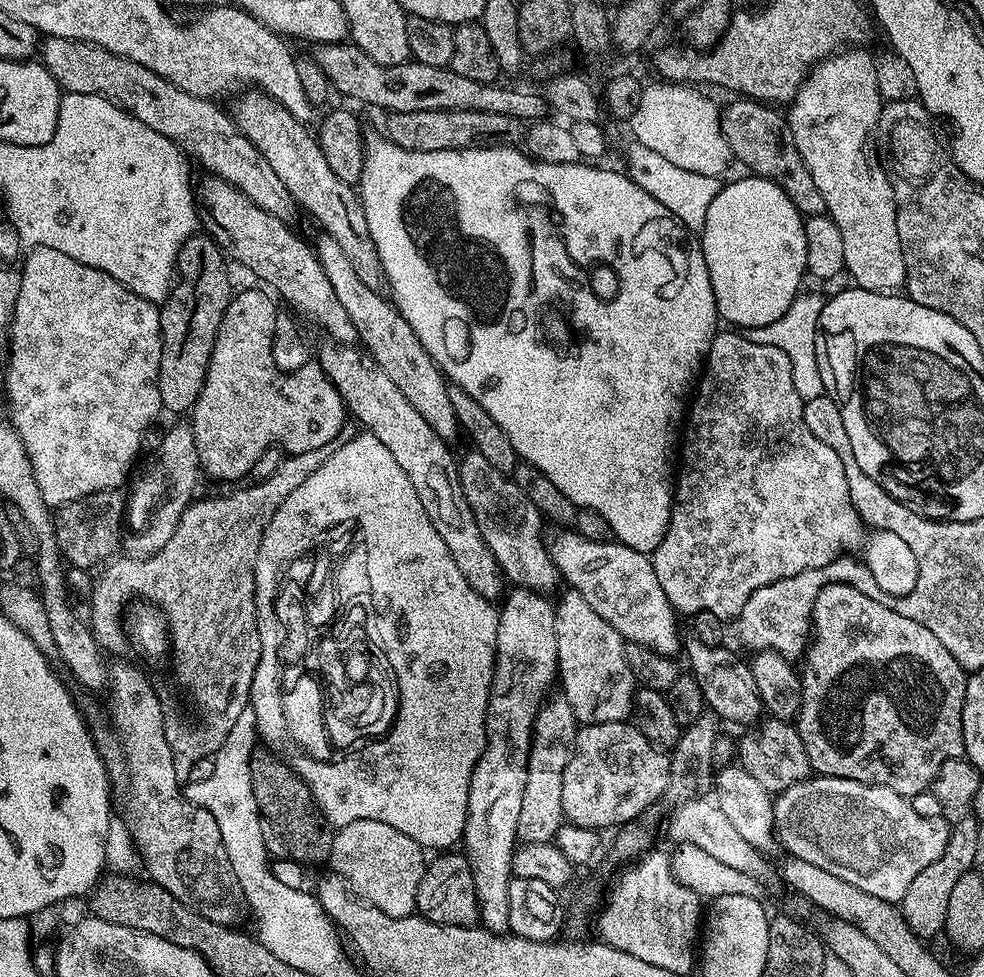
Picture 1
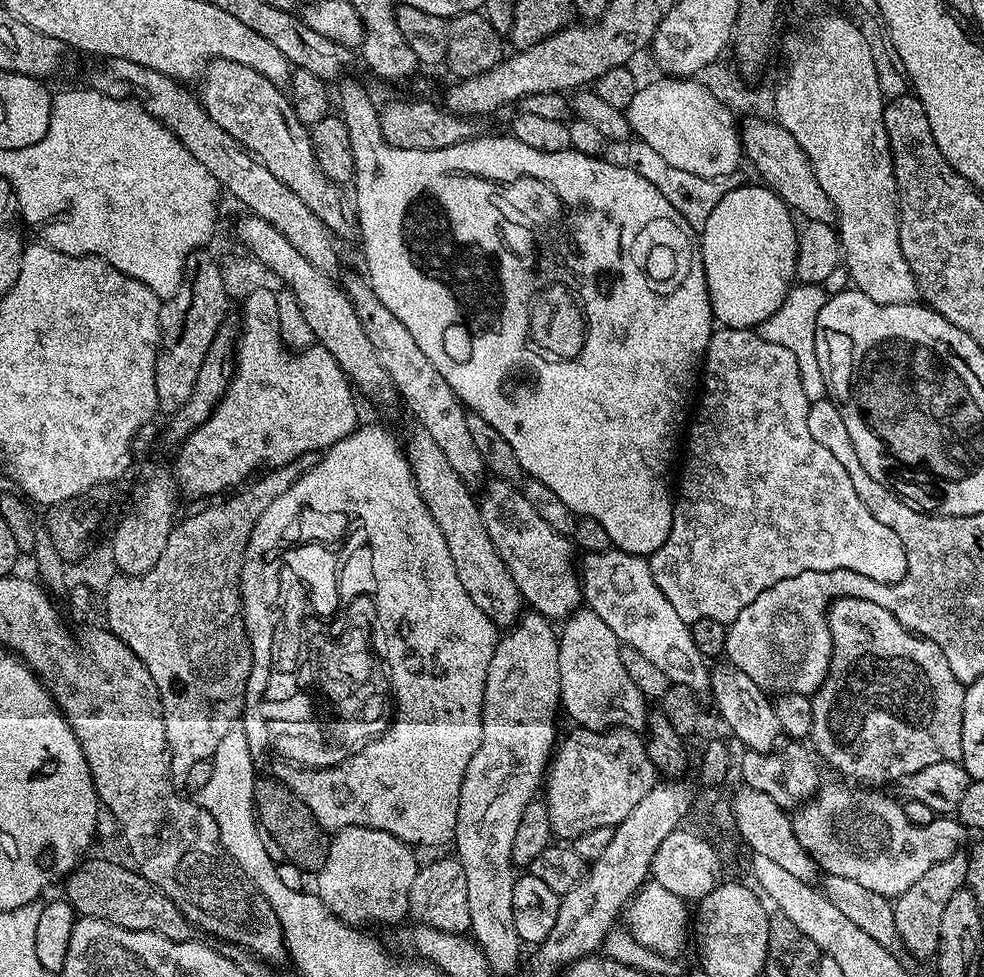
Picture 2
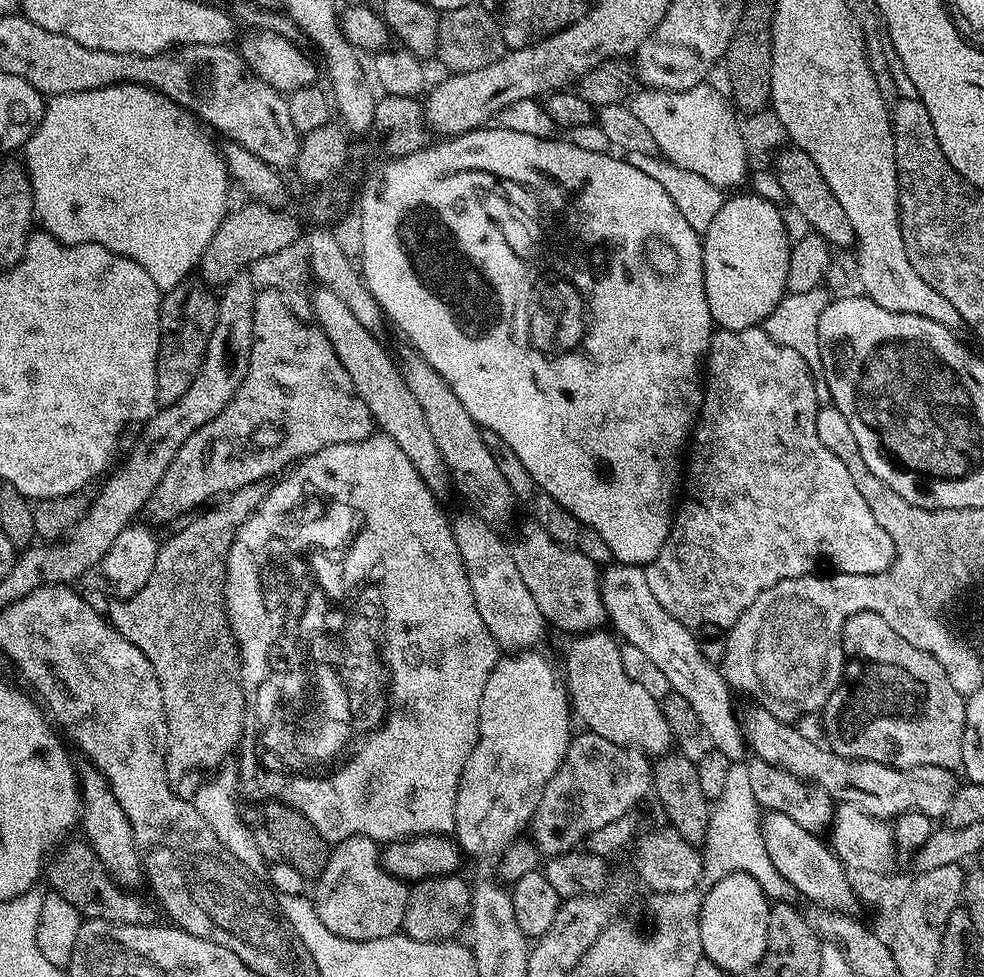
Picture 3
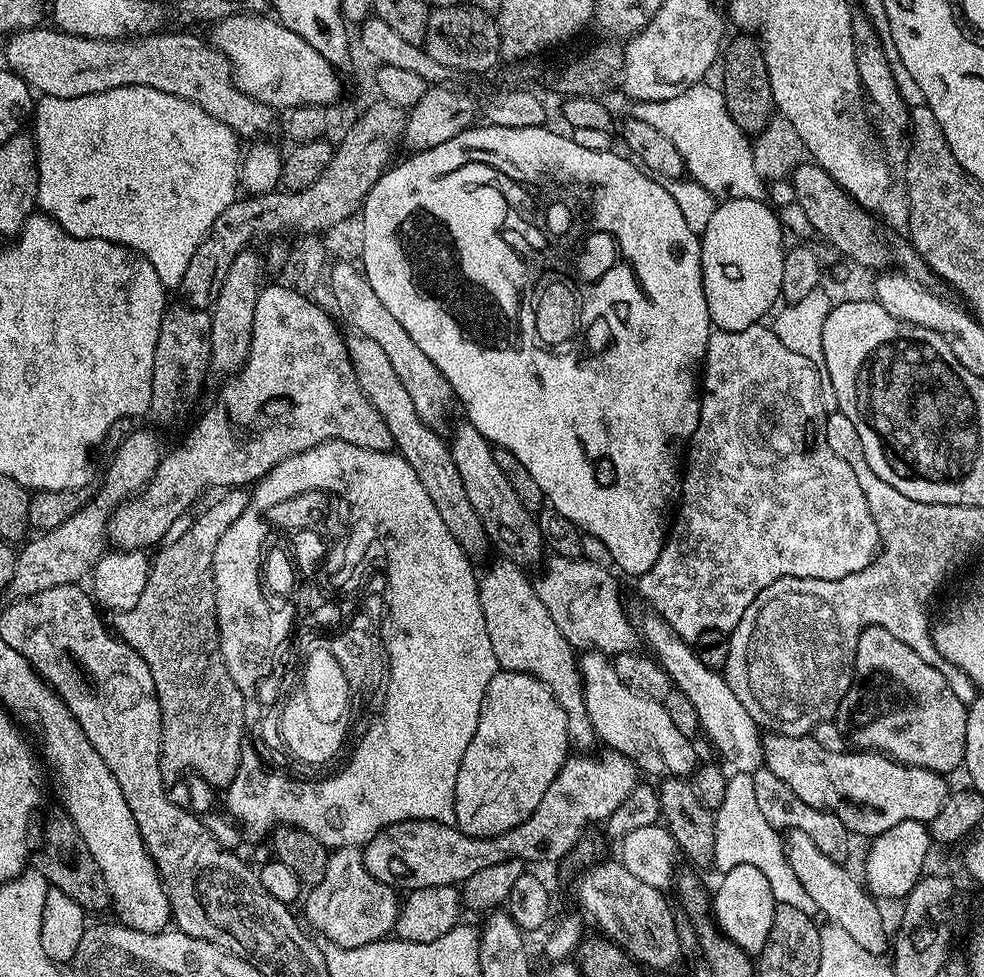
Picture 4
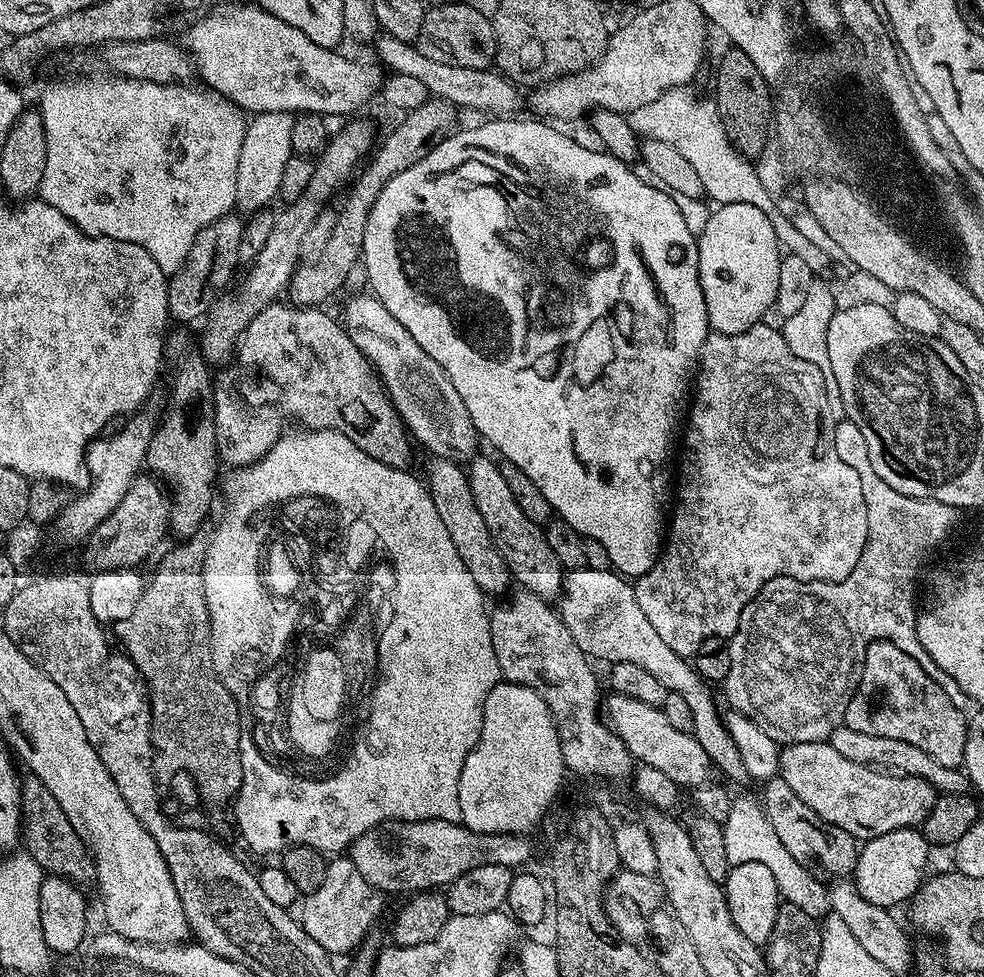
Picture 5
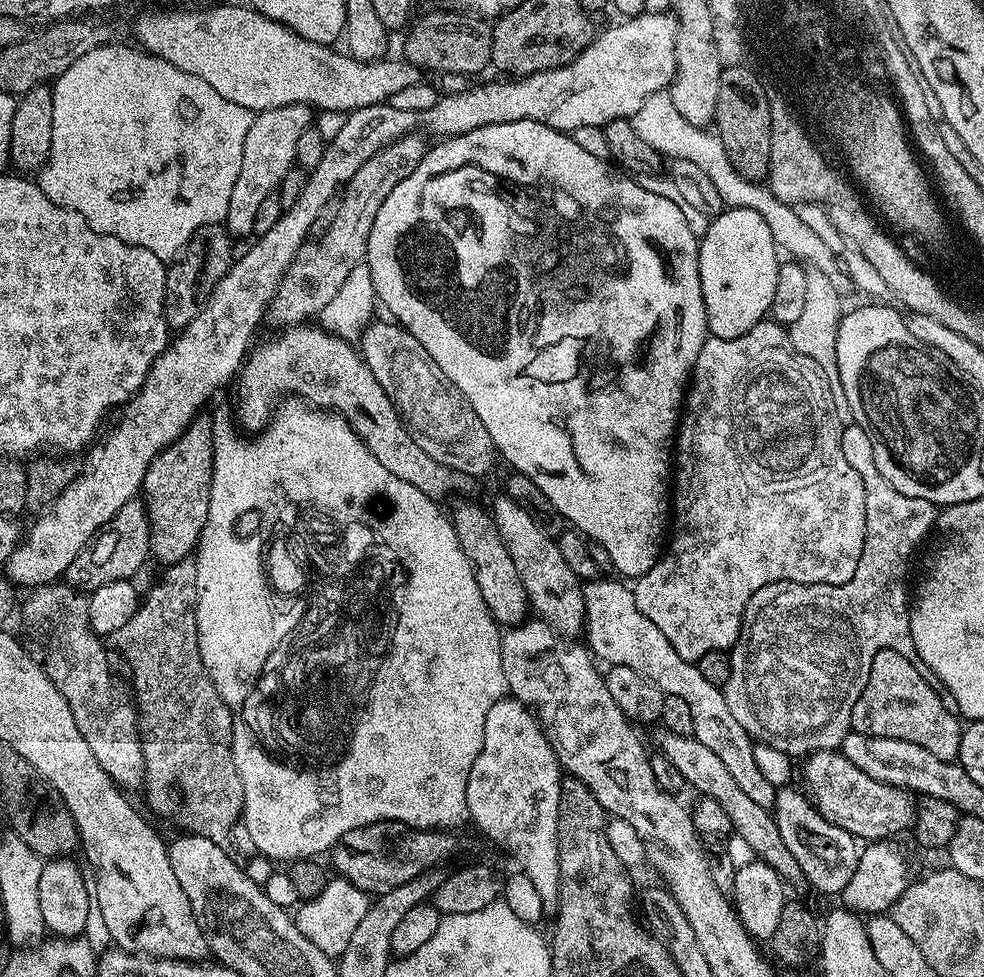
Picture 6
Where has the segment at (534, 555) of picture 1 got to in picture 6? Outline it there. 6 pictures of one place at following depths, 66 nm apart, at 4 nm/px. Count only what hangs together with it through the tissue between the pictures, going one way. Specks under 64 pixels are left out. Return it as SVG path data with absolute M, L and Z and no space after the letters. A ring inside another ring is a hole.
M612 578L589 580L582 588L584 592L584 631L582 636L586 641L588 651L597 661L605 660L605 665L617 664L618 666L630 666L630 670L638 670L638 674L642 674L642 678L654 682L654 686L658 686L658 690L662 690L665 696L677 696L685 700L686 706L690 706L690 715L694 717L696 740L702 742L702 746L707 746L722 761L726 766L726 771L734 778L734 782L738 782L738 787L751 800L758 802L758 806L771 809L776 802L776 788L770 782L766 782L766 778L762 778L762 770L758 770L758 762L754 762L754 741L746 730L742 730L742 726L738 726L734 714L730 714L730 706L726 702L722 689L714 686L711 682L706 682L706 678L702 678L702 673L697 670L695 663L682 659L678 650L674 650L674 646L670 646L670 642L666 642L666 634L662 634L662 630L658 630L658 626L654 626L654 622L650 622L650 618L646 618L646 614L642 614L642 610L638 610L635 591L629 585L627 588L626 585L619 584L619 582L624 583L619 579L616 579L617 581L608 579Z

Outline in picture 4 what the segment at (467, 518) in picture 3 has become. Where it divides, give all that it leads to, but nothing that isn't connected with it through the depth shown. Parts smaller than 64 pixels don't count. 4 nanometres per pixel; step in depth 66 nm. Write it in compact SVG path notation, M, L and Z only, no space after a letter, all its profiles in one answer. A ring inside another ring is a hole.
M496 558L496 561L478 576L480 585L480 605L482 606L482 618L486 618L486 634L490 634L490 646L494 646L494 658L497 665L505 672L529 672L532 676L537 676L550 691L554 698L562 706L562 710L568 719L568 739L577 749L588 750L593 743L597 743L598 737L590 718L586 714L586 702L584 701L584 681L580 679L580 669L578 667L578 652L570 642L554 626L554 618L550 618L550 613L546 606L542 606L542 598L538 598L536 585L530 579L521 565L507 558Z

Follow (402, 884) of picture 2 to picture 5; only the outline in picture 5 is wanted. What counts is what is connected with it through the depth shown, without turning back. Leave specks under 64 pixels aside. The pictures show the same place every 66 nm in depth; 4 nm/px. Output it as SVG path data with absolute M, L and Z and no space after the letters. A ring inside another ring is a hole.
M332 858L328 860L326 878L318 890L307 893L299 905L298 919L306 934L322 946L330 954L336 952L355 953L356 949L369 939L376 919L384 912L385 893L379 892L362 874L358 874L358 866L354 866L351 858Z

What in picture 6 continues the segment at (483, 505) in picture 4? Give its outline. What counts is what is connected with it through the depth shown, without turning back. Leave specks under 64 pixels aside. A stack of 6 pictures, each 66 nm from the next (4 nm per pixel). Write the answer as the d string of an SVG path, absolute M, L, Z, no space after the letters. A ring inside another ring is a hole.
M500 494L500 497L490 504L490 511L494 526L498 528L498 534L502 538L502 546L506 546L510 559L518 570L518 578L522 578L522 586L526 586L531 611L539 619L545 620L558 635L565 638L579 637L584 631L582 581L574 574L574 570L570 570L570 566L566 566L565 560L562 559L562 550L558 550L555 539L548 536L546 530L542 530L542 526L538 526L538 522L534 522L534 518L530 518L530 514L526 514L526 510L522 510L522 506L518 506L518 502L511 500L507 494Z

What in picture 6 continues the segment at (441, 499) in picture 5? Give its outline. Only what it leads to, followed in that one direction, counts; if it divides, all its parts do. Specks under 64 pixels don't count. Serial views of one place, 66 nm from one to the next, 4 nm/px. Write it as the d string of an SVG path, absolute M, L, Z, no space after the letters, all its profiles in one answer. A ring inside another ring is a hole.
M460 498L456 505L450 508L450 519L454 526L454 534L472 563L474 578L478 582L478 590L482 590L482 602L490 610L497 624L501 626L515 626L523 624L530 612L526 586L522 586L522 578L518 578L518 570L506 546L502 546L502 538L498 528L494 526L491 511L487 507L479 508L470 498Z

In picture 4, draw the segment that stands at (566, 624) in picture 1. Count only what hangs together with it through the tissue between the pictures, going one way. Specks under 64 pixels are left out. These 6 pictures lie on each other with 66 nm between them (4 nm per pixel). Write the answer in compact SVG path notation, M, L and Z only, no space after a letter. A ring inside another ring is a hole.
M585 651L579 657L578 667L580 679L584 681L586 714L601 745L604 743L611 751L630 758L641 773L649 772L655 778L688 778L696 772L698 760L693 741L674 727L661 701L630 690L630 686L618 678L608 653Z

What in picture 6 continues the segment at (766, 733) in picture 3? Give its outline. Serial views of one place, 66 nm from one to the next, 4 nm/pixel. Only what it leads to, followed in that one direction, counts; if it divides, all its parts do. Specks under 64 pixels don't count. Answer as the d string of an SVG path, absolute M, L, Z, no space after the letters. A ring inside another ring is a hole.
M840 750L813 752L803 764L803 787L816 809L834 822L834 826L842 826L842 830L855 836L857 841L887 841L915 825L917 797L905 788L870 778L869 774L864 774L848 761Z

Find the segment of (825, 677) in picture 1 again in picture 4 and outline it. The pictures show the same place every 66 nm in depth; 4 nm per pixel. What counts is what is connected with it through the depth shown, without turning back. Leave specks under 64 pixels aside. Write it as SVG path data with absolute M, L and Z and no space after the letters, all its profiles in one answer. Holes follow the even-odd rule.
M869 624L858 638L855 680L848 693L836 707L834 723L840 728L843 739L860 750L883 752L900 764L913 764L929 768L941 774L949 774L964 763L966 754L966 718L968 708L950 690L946 678L922 662L914 650L894 638L890 630L877 624Z

